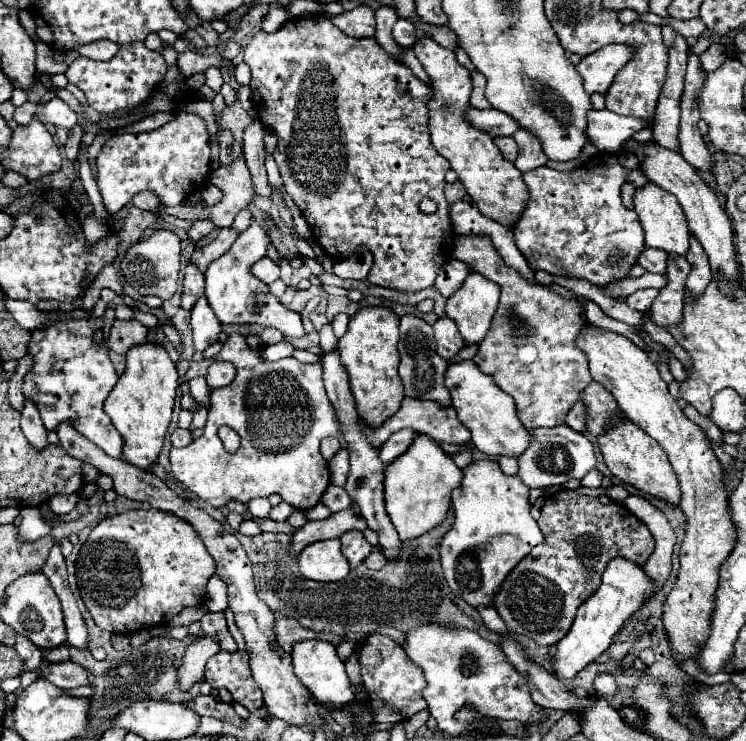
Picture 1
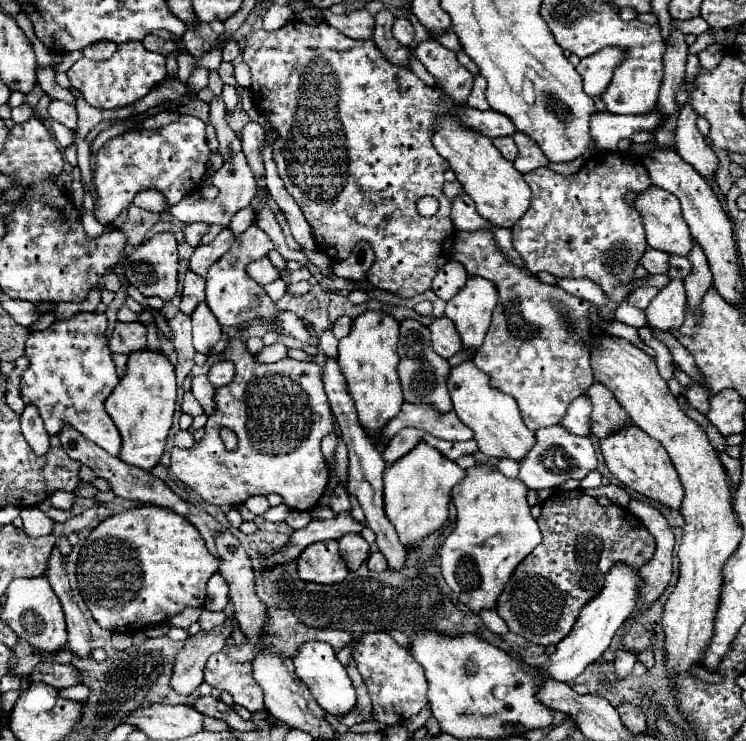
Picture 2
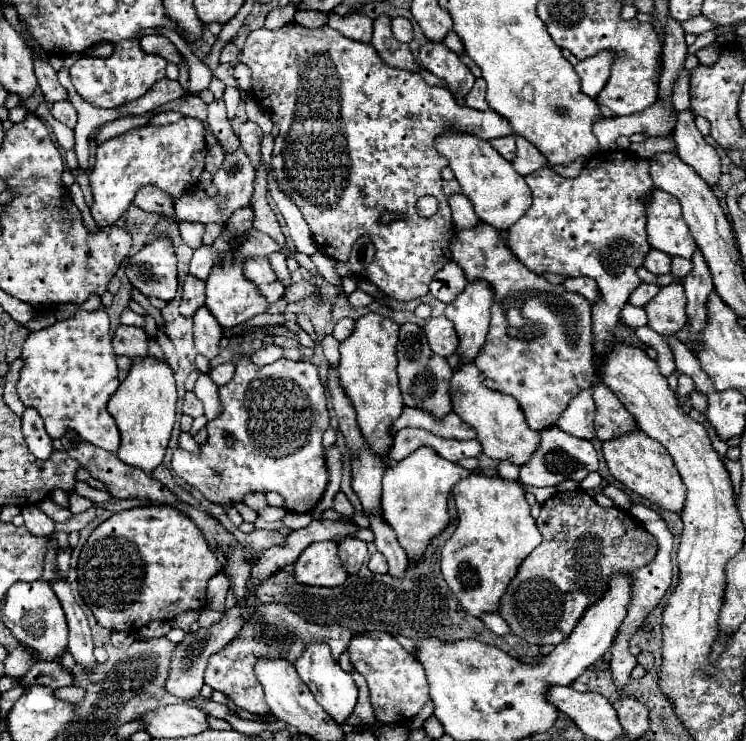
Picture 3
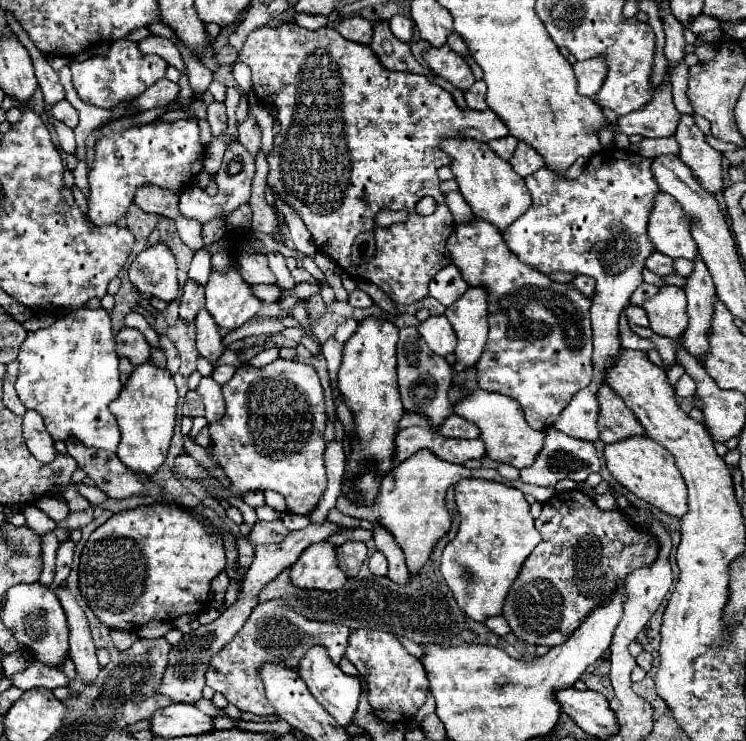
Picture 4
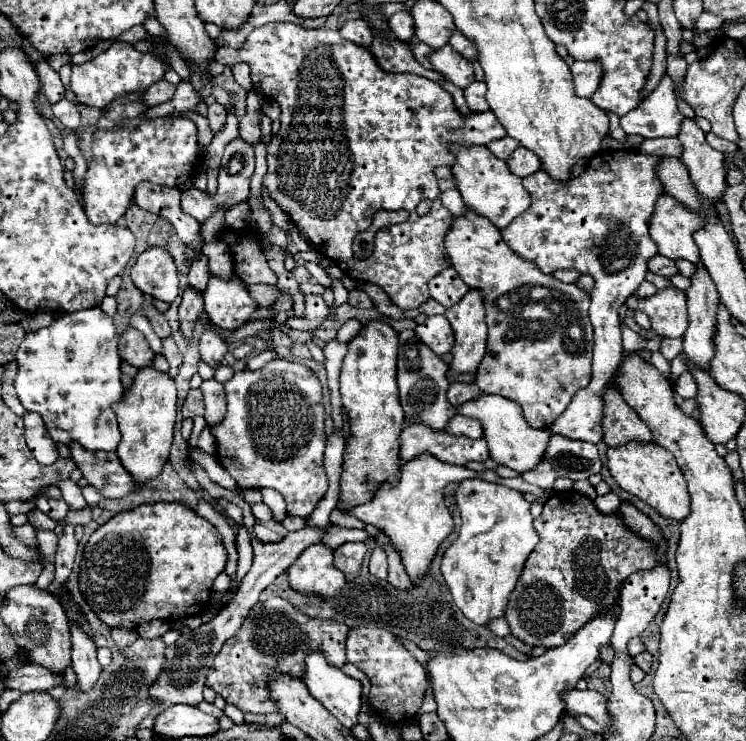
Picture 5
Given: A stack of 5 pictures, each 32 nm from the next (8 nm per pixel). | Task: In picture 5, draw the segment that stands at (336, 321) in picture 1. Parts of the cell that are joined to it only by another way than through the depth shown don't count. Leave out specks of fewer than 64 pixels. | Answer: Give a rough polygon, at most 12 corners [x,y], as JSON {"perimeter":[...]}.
{"perimeter":[[354,319],[344,323],[336,340],[348,343],[358,335],[362,324]]}

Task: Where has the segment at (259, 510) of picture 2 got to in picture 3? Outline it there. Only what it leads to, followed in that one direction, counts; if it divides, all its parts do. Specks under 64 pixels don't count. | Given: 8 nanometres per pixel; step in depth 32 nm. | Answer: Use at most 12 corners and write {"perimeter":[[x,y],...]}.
{"perimeter":[[264,494],[244,498],[244,504],[254,512],[268,508]]}

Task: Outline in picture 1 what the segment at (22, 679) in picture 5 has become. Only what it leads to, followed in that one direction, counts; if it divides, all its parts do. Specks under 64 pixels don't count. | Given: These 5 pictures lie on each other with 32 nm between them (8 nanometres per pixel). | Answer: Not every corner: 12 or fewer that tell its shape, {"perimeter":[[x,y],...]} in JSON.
{"perimeter":[[76,662],[52,664],[40,676],[58,688],[92,682],[92,672]]}

